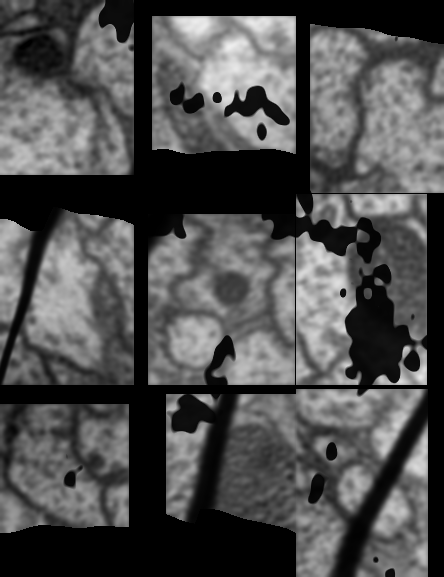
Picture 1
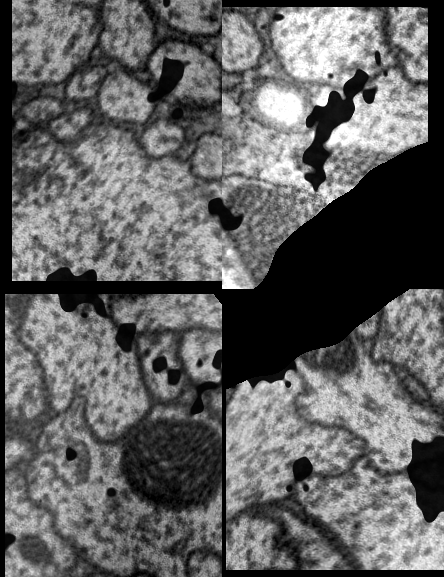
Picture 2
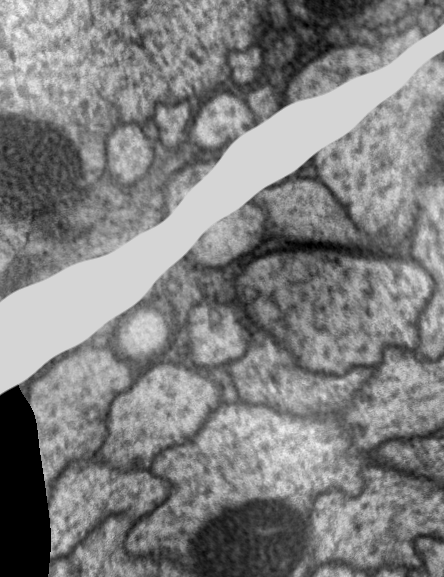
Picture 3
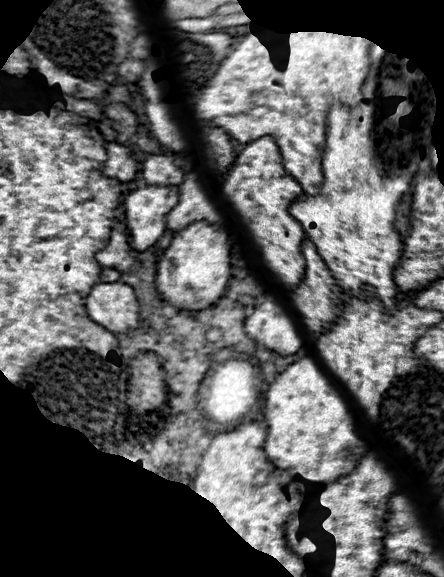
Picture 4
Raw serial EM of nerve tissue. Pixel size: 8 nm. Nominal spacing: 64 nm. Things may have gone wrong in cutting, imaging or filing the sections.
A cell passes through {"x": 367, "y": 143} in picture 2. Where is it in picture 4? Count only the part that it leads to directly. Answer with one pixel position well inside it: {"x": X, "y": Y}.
{"x": 238, "y": 505}

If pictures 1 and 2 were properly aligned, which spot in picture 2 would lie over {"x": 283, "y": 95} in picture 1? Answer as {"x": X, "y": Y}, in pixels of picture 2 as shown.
{"x": 384, "y": 105}

